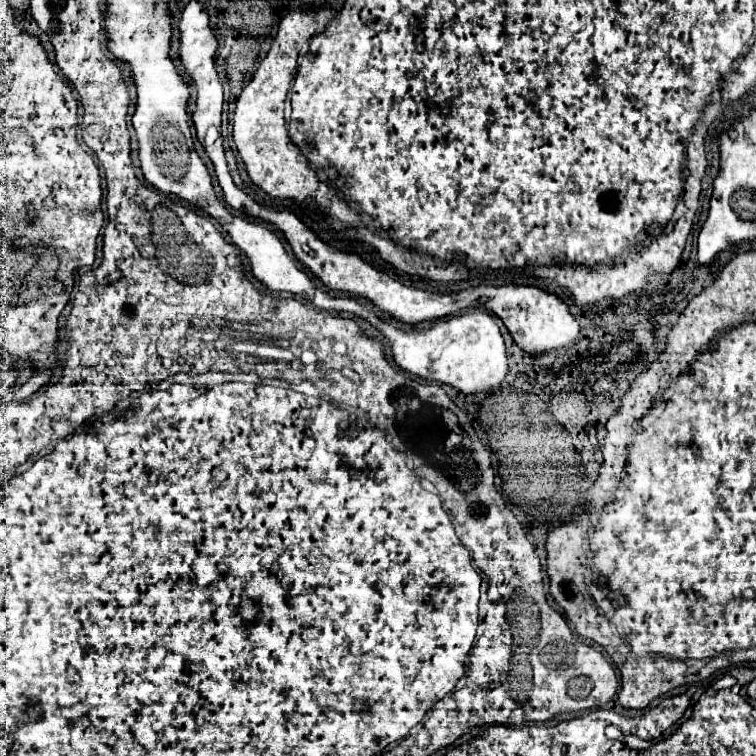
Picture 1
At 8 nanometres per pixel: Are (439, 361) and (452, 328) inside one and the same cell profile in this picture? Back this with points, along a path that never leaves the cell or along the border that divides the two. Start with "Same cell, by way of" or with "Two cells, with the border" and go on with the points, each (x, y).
Same cell, by way of (458, 343)

